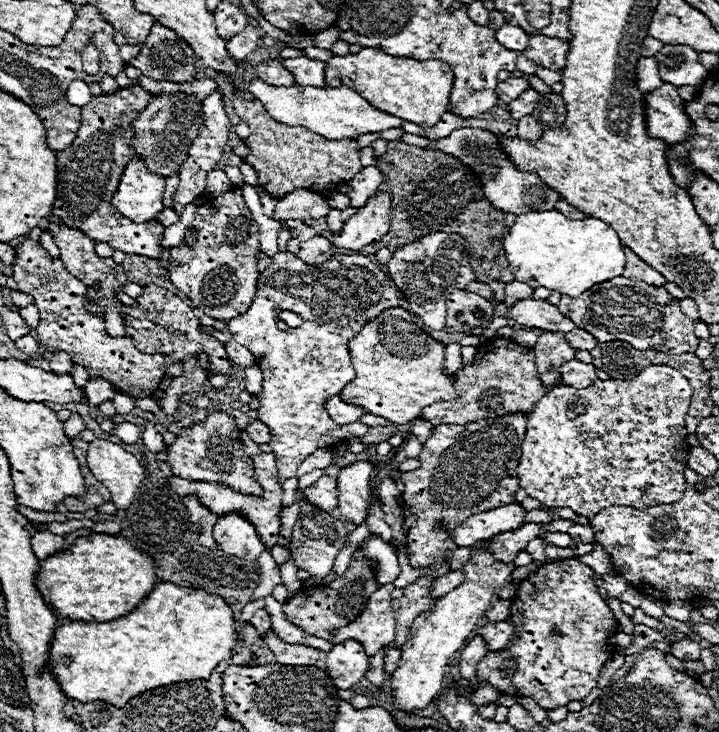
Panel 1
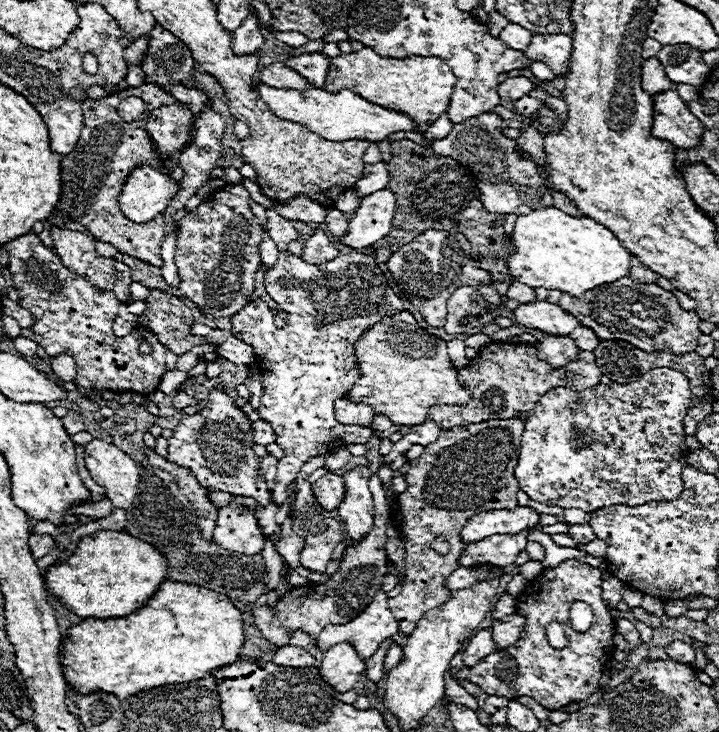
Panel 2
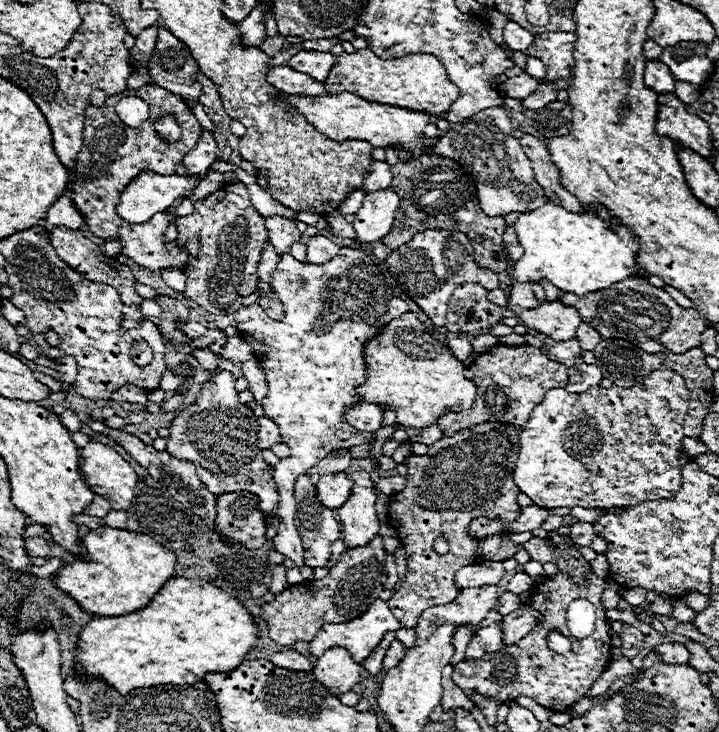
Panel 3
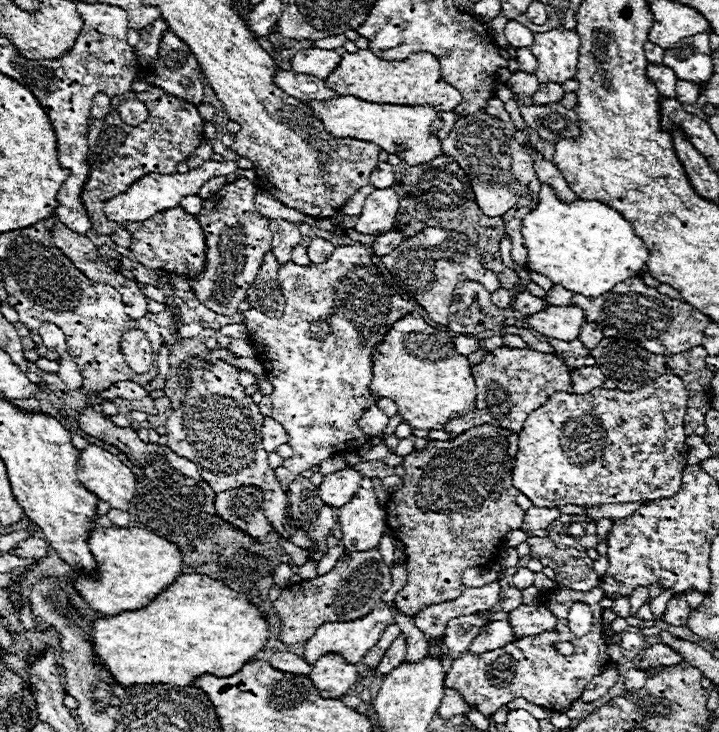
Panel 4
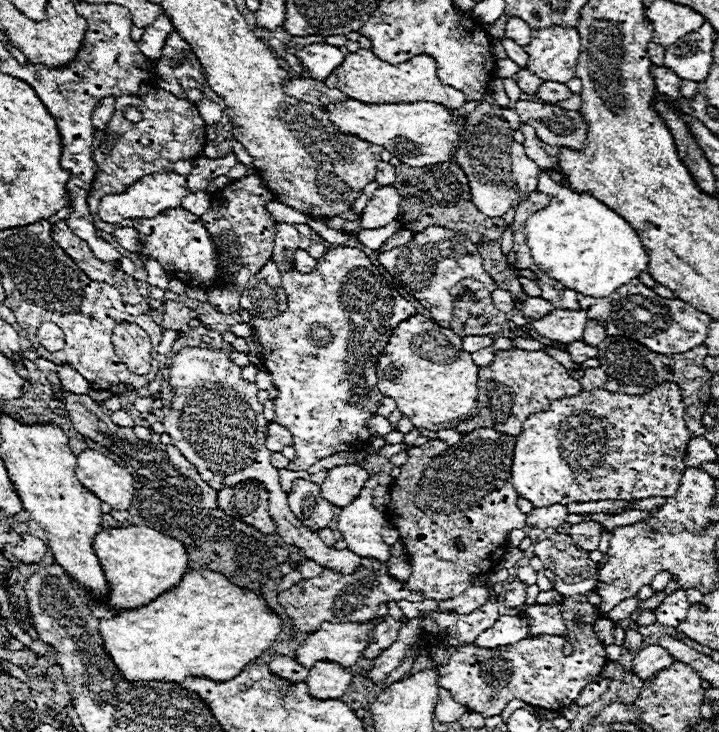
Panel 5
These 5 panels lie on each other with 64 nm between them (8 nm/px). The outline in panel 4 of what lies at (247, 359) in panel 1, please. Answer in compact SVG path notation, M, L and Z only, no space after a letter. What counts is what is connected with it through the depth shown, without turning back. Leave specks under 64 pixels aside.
M232 340L228 350L236 356L236 358L254 358L256 352L254 352L254 346L248 342L248 340Z

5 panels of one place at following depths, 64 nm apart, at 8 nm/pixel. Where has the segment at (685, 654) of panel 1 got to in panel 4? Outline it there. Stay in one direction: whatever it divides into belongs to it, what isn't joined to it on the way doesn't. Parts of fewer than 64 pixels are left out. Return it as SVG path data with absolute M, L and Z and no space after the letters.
M654 644L654 646L646 648L640 658L642 658L640 660L642 670L650 670L654 666L670 666L670 664L678 664L684 660L676 650L672 650L666 644Z

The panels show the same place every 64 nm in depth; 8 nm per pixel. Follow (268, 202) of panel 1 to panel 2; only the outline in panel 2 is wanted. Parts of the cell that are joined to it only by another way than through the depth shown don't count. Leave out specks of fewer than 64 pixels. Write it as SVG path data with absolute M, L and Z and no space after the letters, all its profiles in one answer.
M266 208L266 216L268 216L268 222L270 222L270 236L274 238L278 250L286 250L288 248L288 242L292 240L298 240L298 232L292 228L290 220L278 216L272 208Z

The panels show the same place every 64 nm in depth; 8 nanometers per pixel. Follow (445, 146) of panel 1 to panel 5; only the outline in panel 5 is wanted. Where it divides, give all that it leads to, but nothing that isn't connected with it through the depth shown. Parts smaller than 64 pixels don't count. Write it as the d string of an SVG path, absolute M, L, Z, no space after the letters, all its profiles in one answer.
M486 98L480 106L476 106L476 110L466 118L466 128L460 134L456 150L456 162L470 180L472 202L488 218L502 216L508 208L526 202L526 198L536 192L540 170L536 162L526 156L524 146L514 142L514 130L510 128L510 122L496 114L500 110L502 108L492 98Z

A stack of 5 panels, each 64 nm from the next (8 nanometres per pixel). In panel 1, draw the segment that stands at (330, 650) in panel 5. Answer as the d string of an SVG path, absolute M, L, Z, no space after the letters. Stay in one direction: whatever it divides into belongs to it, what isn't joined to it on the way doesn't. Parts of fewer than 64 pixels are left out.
M378 588L362 610L362 616L334 632L334 644L350 638L362 642L362 646L366 646L366 654L370 656L374 656L380 648L394 644L396 620L392 608L392 594L388 588Z

